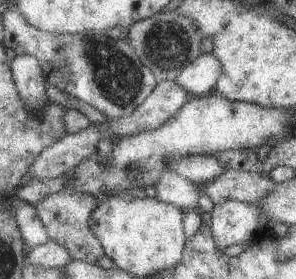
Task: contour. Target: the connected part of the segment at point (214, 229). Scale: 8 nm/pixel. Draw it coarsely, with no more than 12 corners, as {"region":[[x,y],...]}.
{"region":[[227,199],[210,213],[212,239],[247,243],[266,228],[251,203]]}

